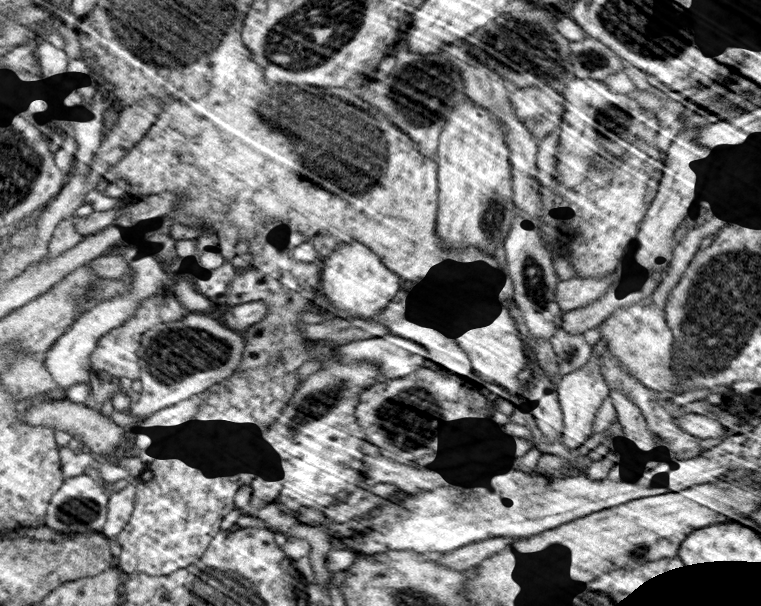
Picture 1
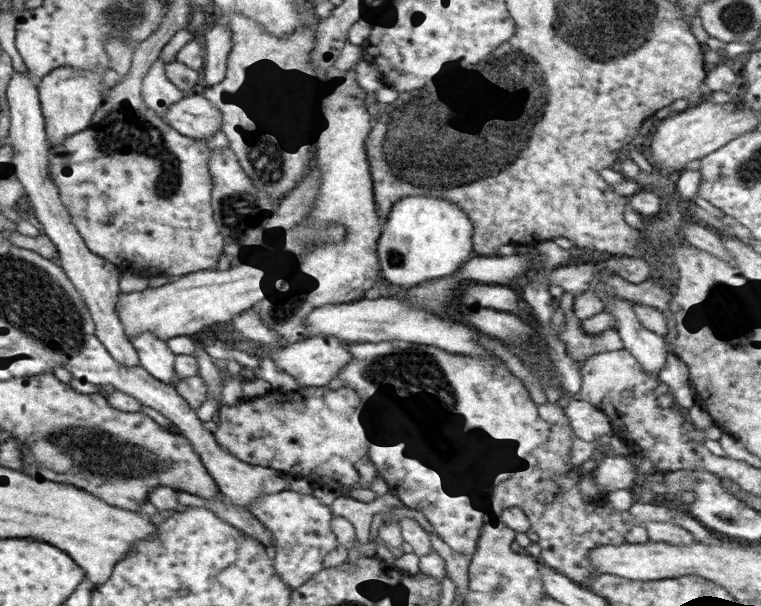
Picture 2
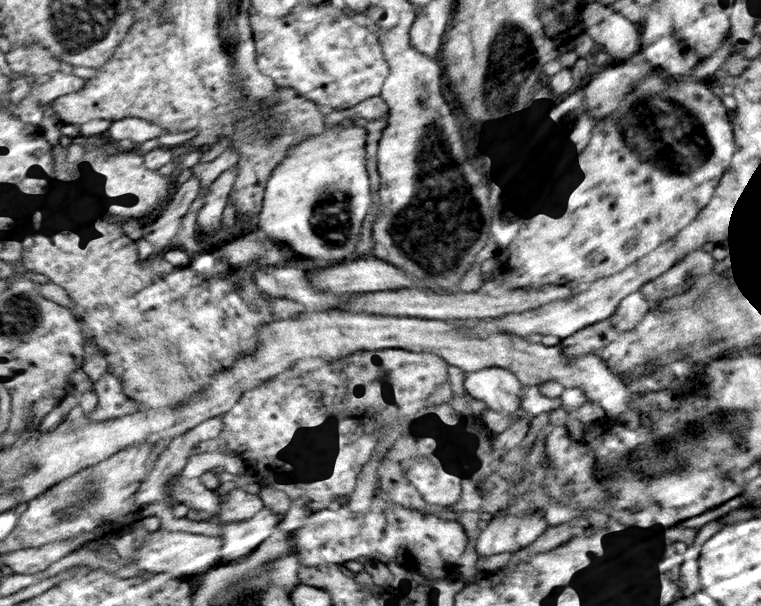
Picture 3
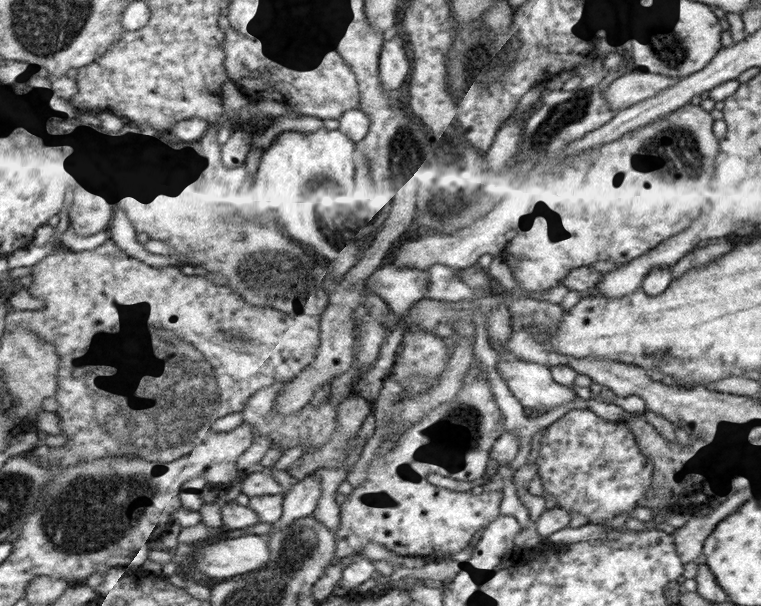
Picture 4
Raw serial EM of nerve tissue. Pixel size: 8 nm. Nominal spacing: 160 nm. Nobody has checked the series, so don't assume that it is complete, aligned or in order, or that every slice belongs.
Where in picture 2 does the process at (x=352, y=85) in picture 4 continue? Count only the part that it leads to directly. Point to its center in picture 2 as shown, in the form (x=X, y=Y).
(x=439, y=25)

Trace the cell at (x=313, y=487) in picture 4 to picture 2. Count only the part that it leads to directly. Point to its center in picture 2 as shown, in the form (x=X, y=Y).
(x=553, y=586)

